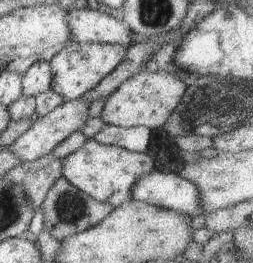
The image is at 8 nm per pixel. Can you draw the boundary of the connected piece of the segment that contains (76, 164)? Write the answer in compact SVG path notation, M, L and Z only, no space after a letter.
M94 138L85 141L61 161L61 175L68 183L90 197L114 207L130 200L132 185L139 177L154 170L154 159L148 152L133 152L117 145L102 145Z

